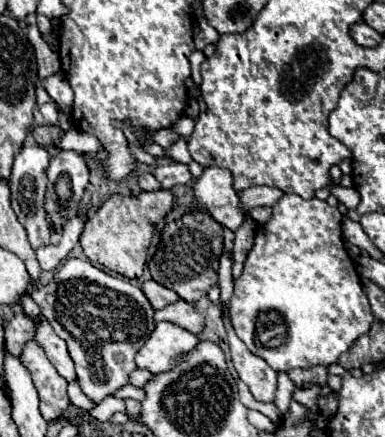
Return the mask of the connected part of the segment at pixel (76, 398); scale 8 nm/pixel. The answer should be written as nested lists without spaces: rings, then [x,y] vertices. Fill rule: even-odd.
[[[76,379],[68,385],[68,397],[70,397],[70,401],[72,401],[76,407],[80,407],[80,409],[90,409],[90,407],[94,407],[94,403],[82,393],[82,389],[80,389],[80,385],[78,385]]]

